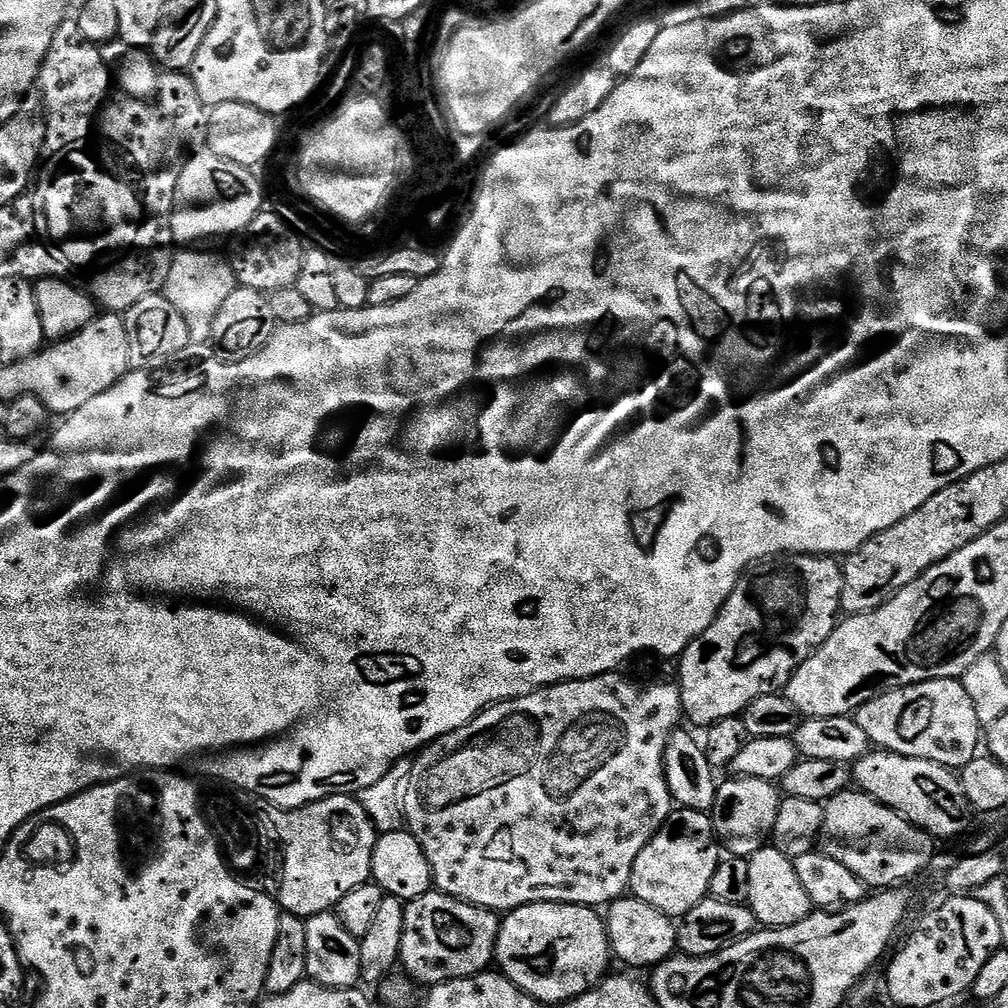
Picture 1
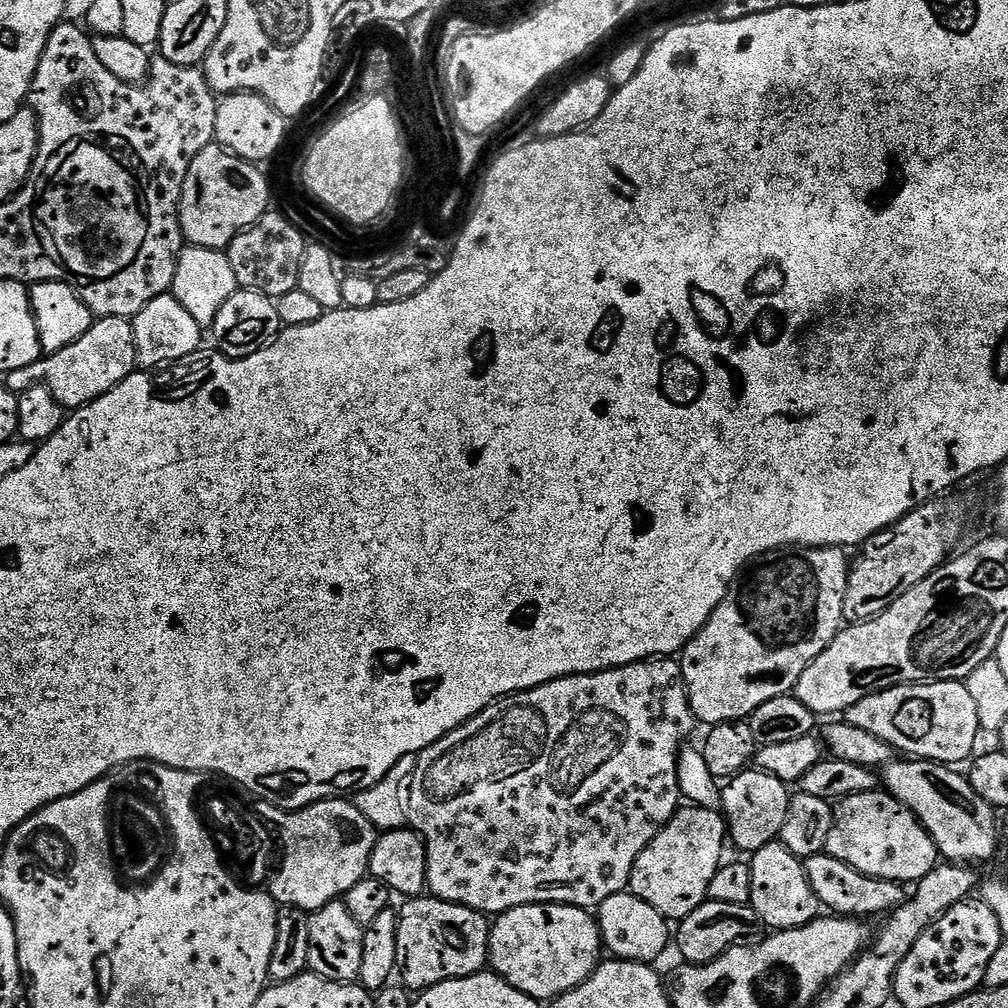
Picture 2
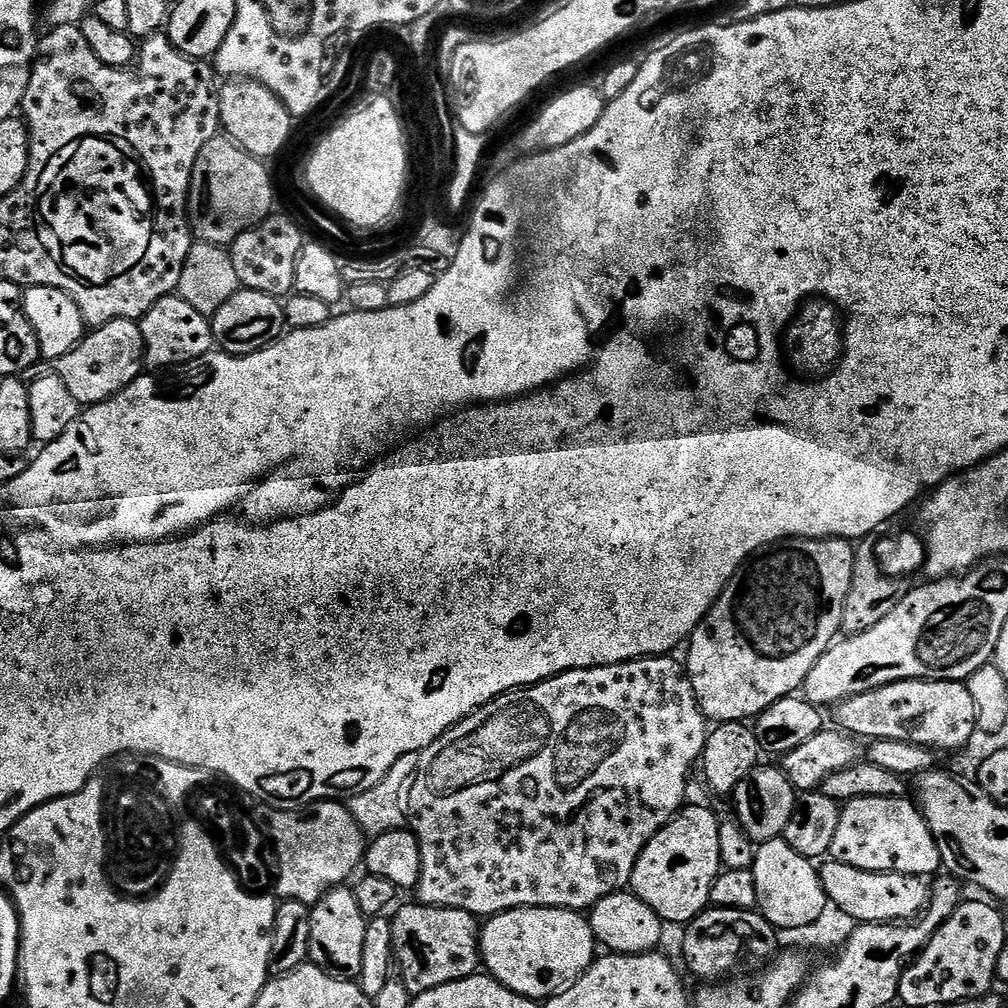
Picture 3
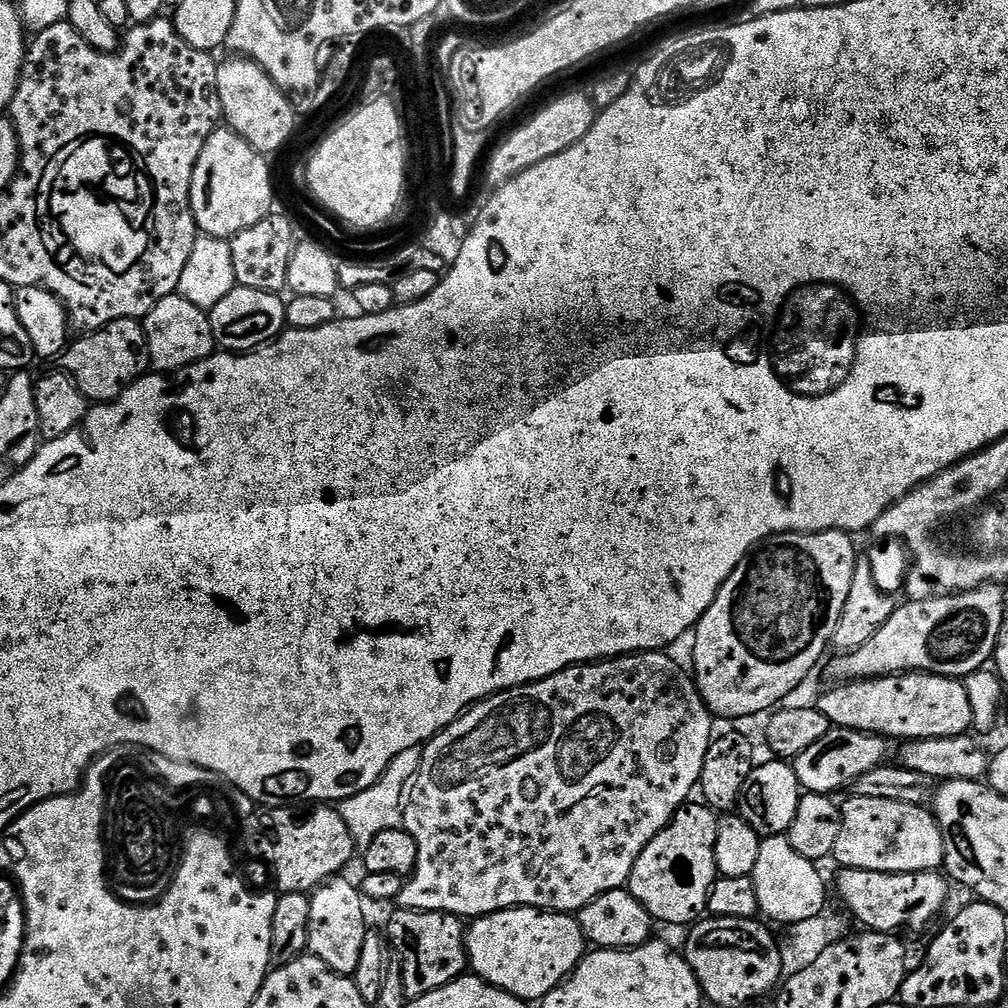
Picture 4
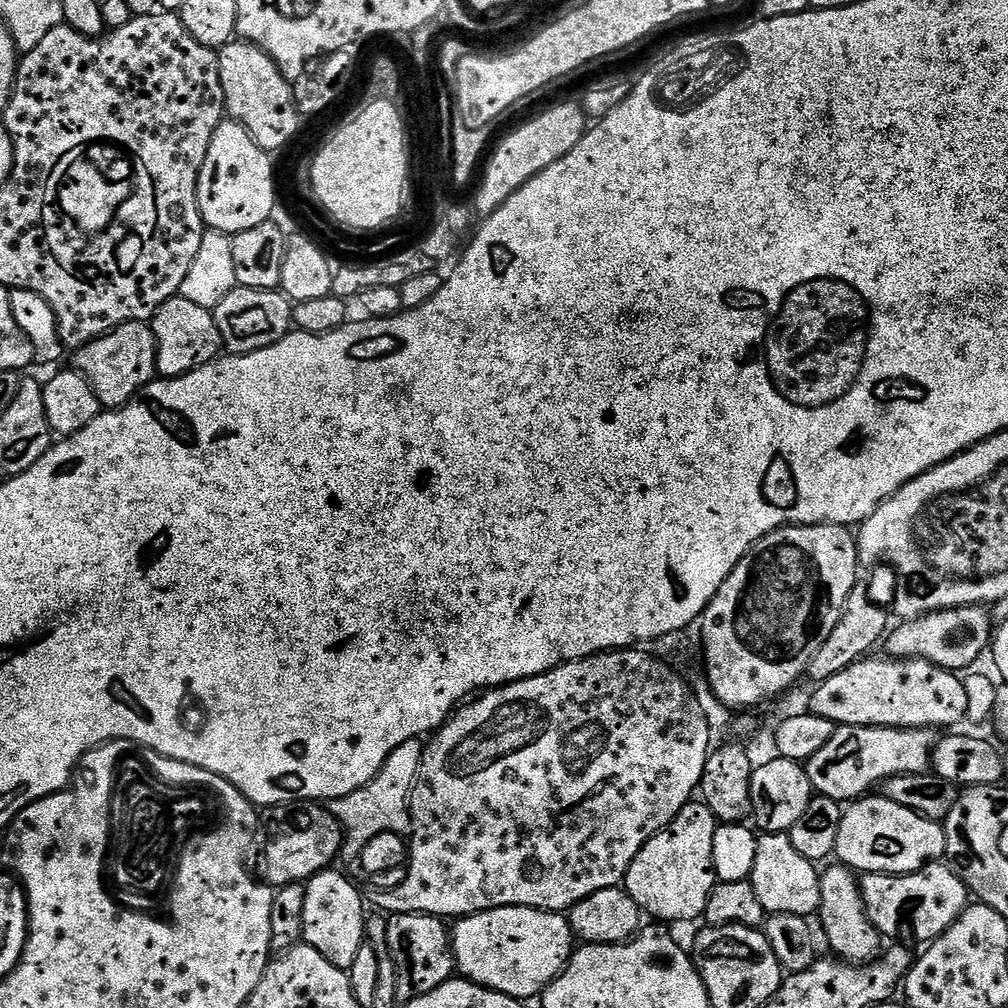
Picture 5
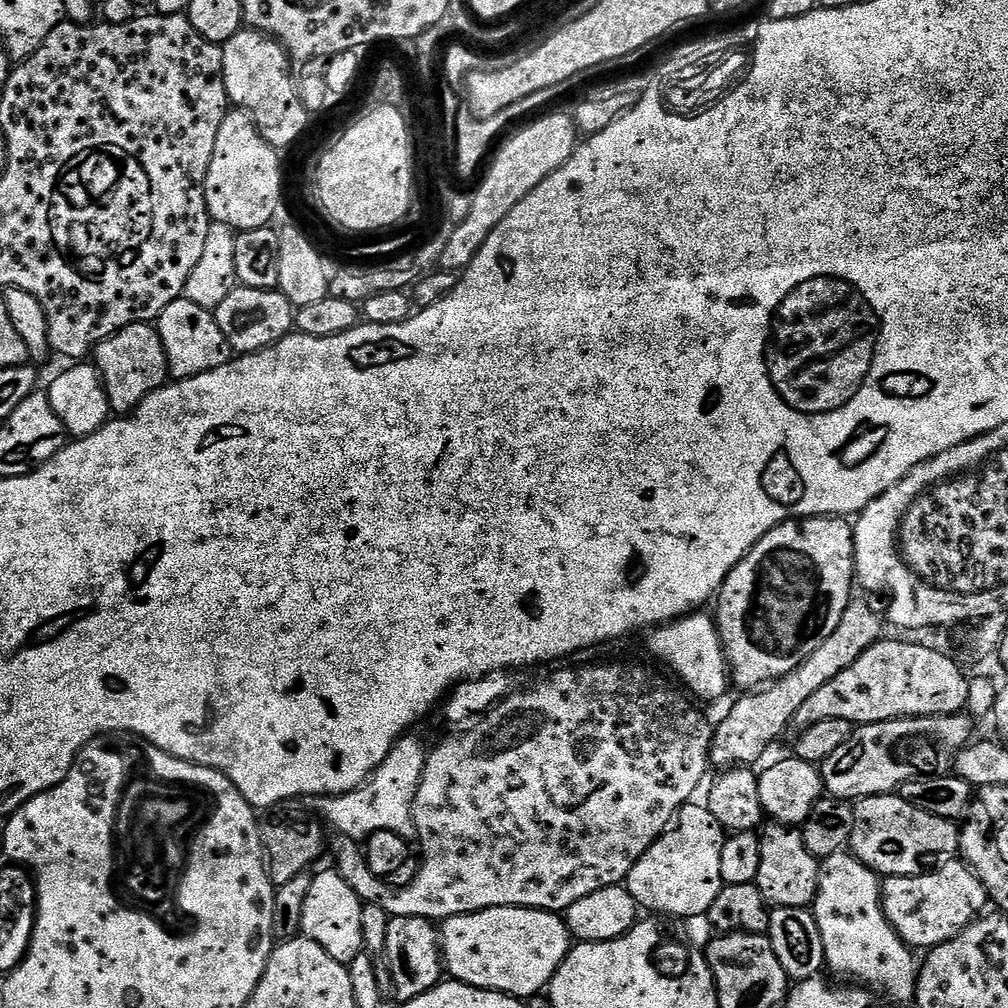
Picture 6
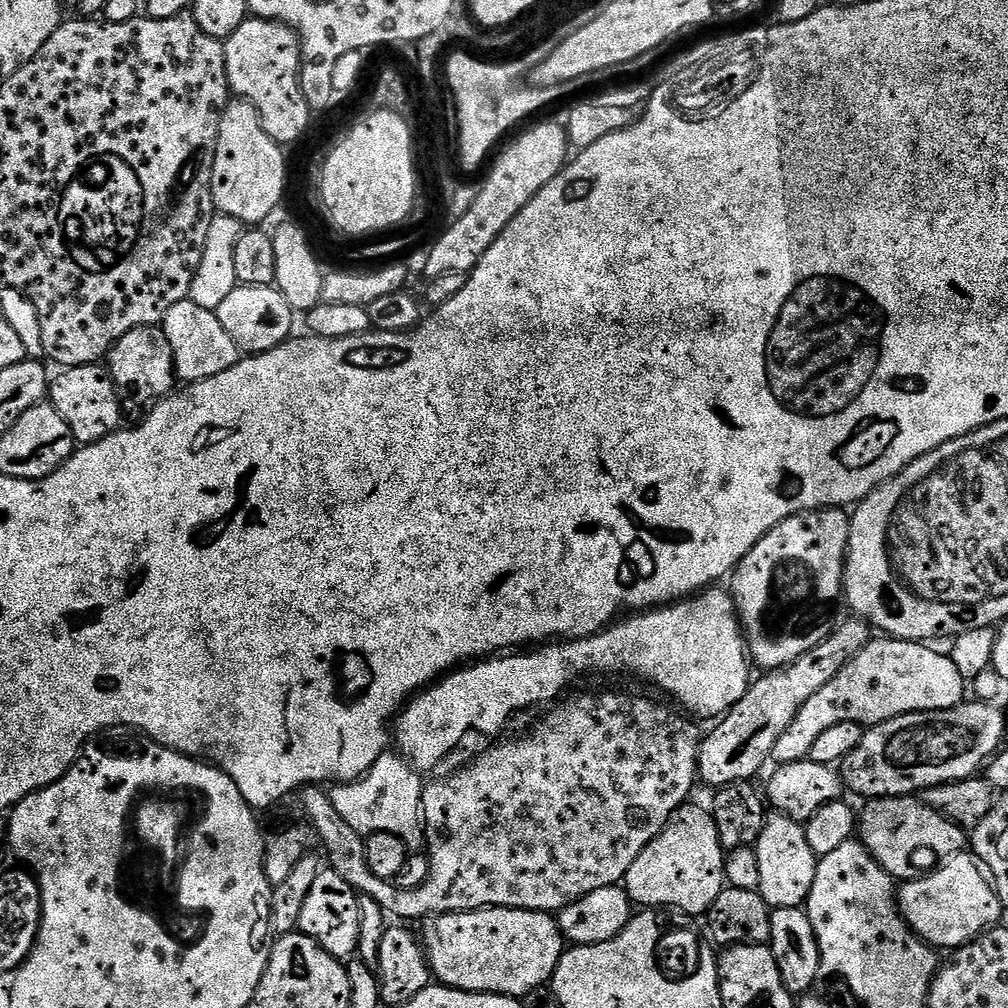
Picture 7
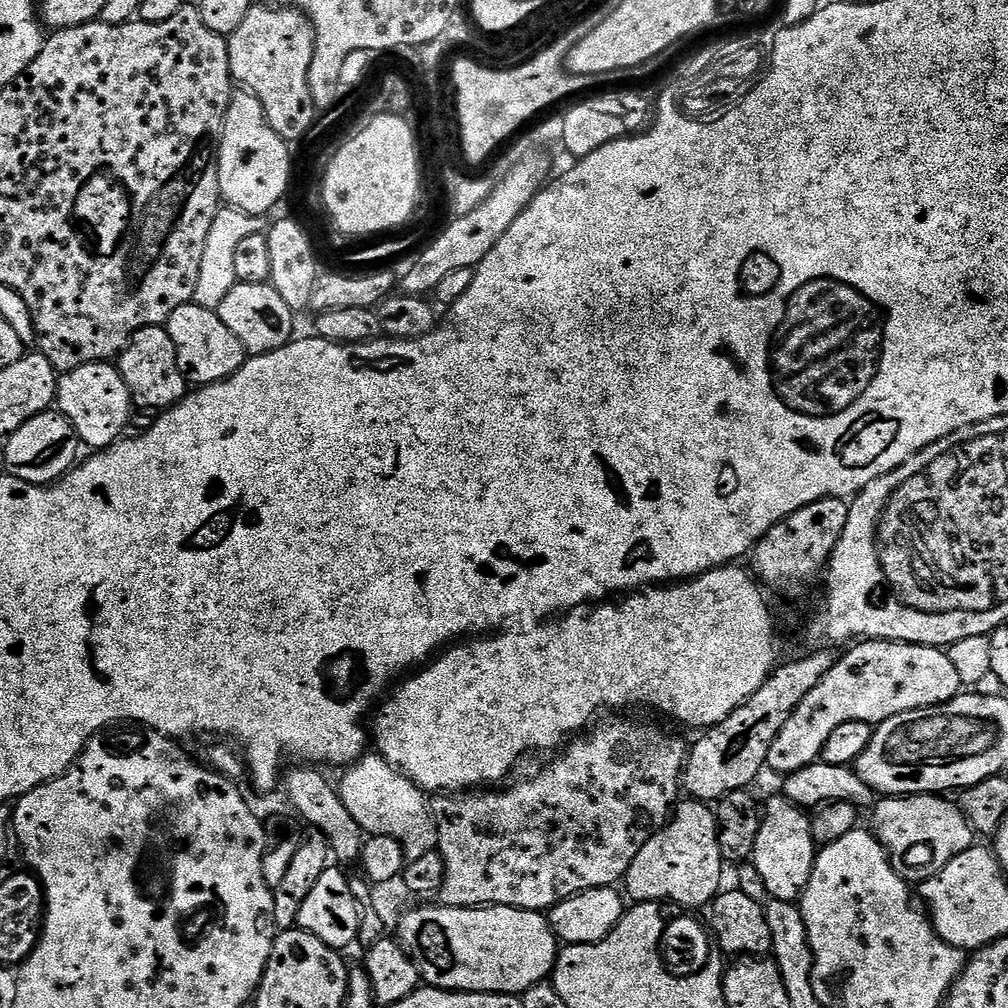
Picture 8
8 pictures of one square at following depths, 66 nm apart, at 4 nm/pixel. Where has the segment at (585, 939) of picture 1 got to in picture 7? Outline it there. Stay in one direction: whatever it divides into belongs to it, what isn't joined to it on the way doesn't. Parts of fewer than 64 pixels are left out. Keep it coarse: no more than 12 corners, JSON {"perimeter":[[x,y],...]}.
{"perimeter":[[479,908],[423,921],[441,985],[523,998],[566,941],[549,913]]}

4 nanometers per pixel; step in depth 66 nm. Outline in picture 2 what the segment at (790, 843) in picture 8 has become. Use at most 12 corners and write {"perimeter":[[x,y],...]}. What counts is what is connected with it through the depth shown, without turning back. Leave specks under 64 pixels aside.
{"perimeter":[[773,842],[751,853],[750,907],[765,929],[806,926],[822,905],[804,861]]}

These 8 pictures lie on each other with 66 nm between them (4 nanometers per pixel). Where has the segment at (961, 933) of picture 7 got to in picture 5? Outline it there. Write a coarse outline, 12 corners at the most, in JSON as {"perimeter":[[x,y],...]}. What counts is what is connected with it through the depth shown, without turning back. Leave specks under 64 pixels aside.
{"perimeter":[[944,862],[923,872],[859,877],[881,937],[927,946],[970,904]]}

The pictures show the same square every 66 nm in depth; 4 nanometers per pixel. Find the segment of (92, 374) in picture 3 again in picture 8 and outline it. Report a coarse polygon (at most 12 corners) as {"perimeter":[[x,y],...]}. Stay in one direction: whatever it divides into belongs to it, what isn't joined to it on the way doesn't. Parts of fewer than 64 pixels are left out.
{"perimeter":[[167,327],[134,333],[118,357],[137,409],[190,391]]}

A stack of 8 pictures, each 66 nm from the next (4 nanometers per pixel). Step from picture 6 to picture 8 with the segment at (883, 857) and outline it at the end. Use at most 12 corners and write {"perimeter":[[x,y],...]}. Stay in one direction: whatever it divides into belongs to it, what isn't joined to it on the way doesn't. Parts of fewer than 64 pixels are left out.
{"perimeter":[[890,796],[871,831],[893,865],[924,848],[929,873],[973,847],[959,803]]}

